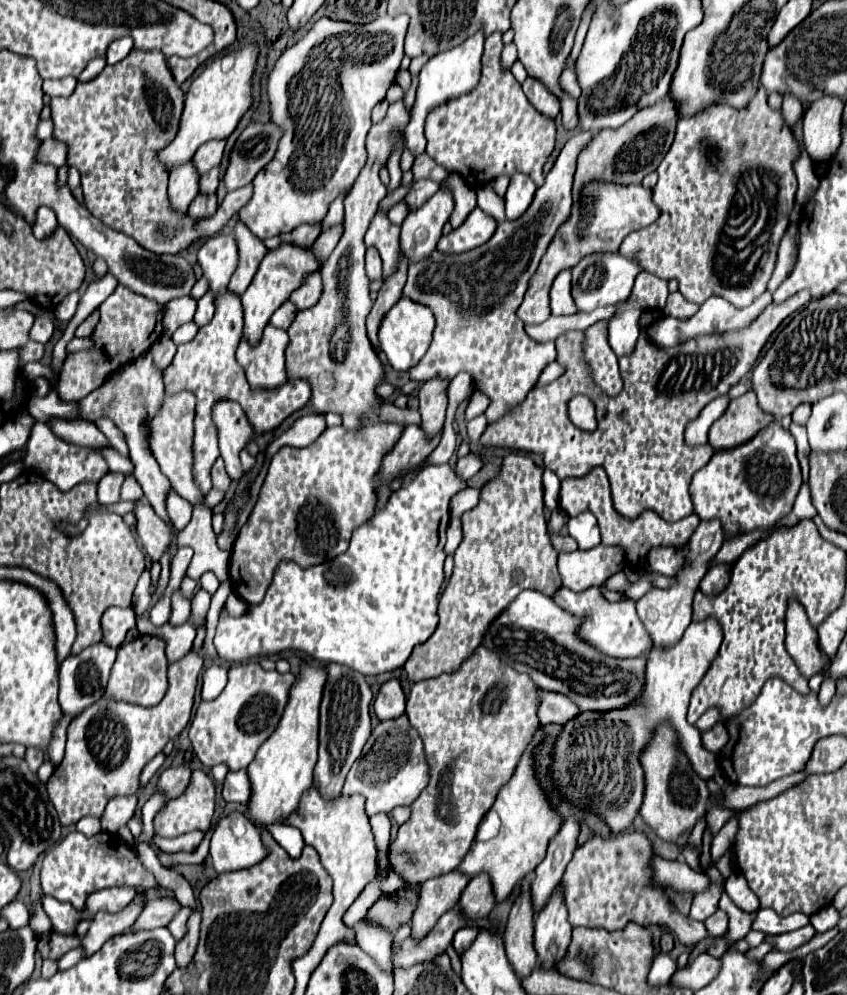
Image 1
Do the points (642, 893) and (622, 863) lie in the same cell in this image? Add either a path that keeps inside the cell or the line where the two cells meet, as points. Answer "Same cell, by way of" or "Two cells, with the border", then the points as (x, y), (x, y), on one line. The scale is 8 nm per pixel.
Same cell, by way of (638, 872)

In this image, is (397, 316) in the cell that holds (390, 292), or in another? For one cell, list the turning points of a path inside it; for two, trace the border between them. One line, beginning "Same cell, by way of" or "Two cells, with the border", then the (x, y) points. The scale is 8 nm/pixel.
Two cells, with the border (380, 348), (378, 339), (380, 321), (402, 295)

